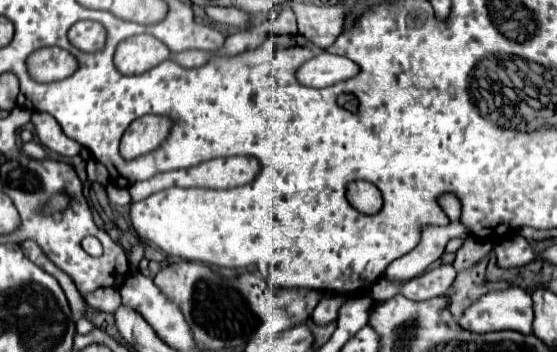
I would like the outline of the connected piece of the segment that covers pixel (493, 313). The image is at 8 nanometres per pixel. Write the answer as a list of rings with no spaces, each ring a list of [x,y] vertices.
[[[518,286],[486,292],[476,304],[458,320],[460,326],[472,332],[492,332],[512,328],[518,332],[532,332],[532,298]]]

